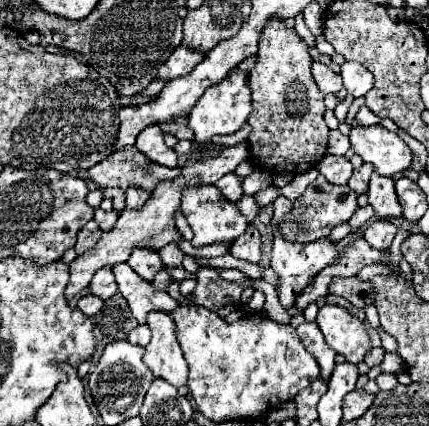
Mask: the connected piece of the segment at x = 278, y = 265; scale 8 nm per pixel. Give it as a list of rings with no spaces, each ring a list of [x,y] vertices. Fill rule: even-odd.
[[[277,197],[273,201],[273,221],[271,221],[271,233],[273,233],[273,249],[271,249],[271,269],[277,273],[279,277],[279,283],[275,285],[277,289],[277,297],[279,297],[279,303],[289,309],[295,305],[297,297],[301,295],[301,291],[315,279],[315,275],[325,269],[327,265],[331,265],[337,257],[337,251],[335,251],[335,245],[329,243],[327,239],[321,239],[321,241],[313,241],[313,243],[291,243],[289,239],[285,239],[281,235],[281,219],[285,219],[285,215],[291,211],[291,201],[285,199],[285,197]]]

